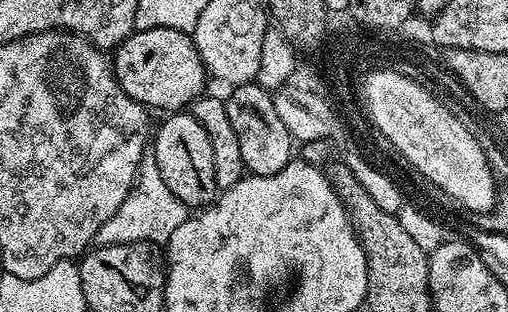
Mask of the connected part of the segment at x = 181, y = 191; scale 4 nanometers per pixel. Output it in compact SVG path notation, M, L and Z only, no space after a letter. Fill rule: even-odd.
M174 112L163 118L166 119L163 120L162 127L159 130L157 127L152 134L152 153L159 176L187 208L205 208L211 205L220 191L216 184L216 172L212 172L212 140L208 140L208 132L204 132L204 128L190 112Z

